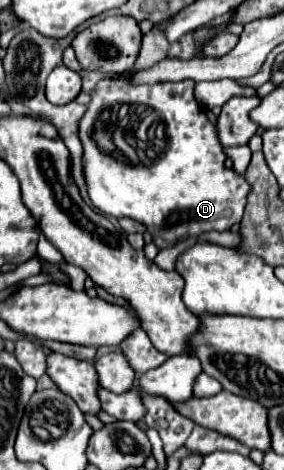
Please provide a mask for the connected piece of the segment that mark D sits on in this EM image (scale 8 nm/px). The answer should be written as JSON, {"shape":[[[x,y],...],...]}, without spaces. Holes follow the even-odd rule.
{"shape":[[[181,81],[181,83],[161,83],[161,85],[129,85],[129,83],[101,83],[101,87],[97,87],[97,91],[91,97],[91,103],[87,107],[85,117],[79,123],[79,137],[83,143],[83,169],[85,169],[85,179],[87,179],[87,187],[89,187],[89,197],[93,201],[93,205],[111,217],[129,217],[135,219],[139,223],[143,223],[147,227],[147,231],[153,237],[153,243],[159,249],[167,249],[173,247],[177,241],[187,239],[187,237],[199,237],[205,231],[229,231],[233,225],[237,225],[245,213],[245,205],[247,205],[247,195],[251,193],[249,183],[245,181],[245,175],[239,175],[235,169],[227,169],[225,167],[225,159],[227,155],[223,153],[221,145],[217,143],[217,131],[215,125],[207,119],[205,115],[205,107],[201,107],[195,101],[193,95],[193,81]],[[139,131],[145,133],[145,137],[139,137]]]}

